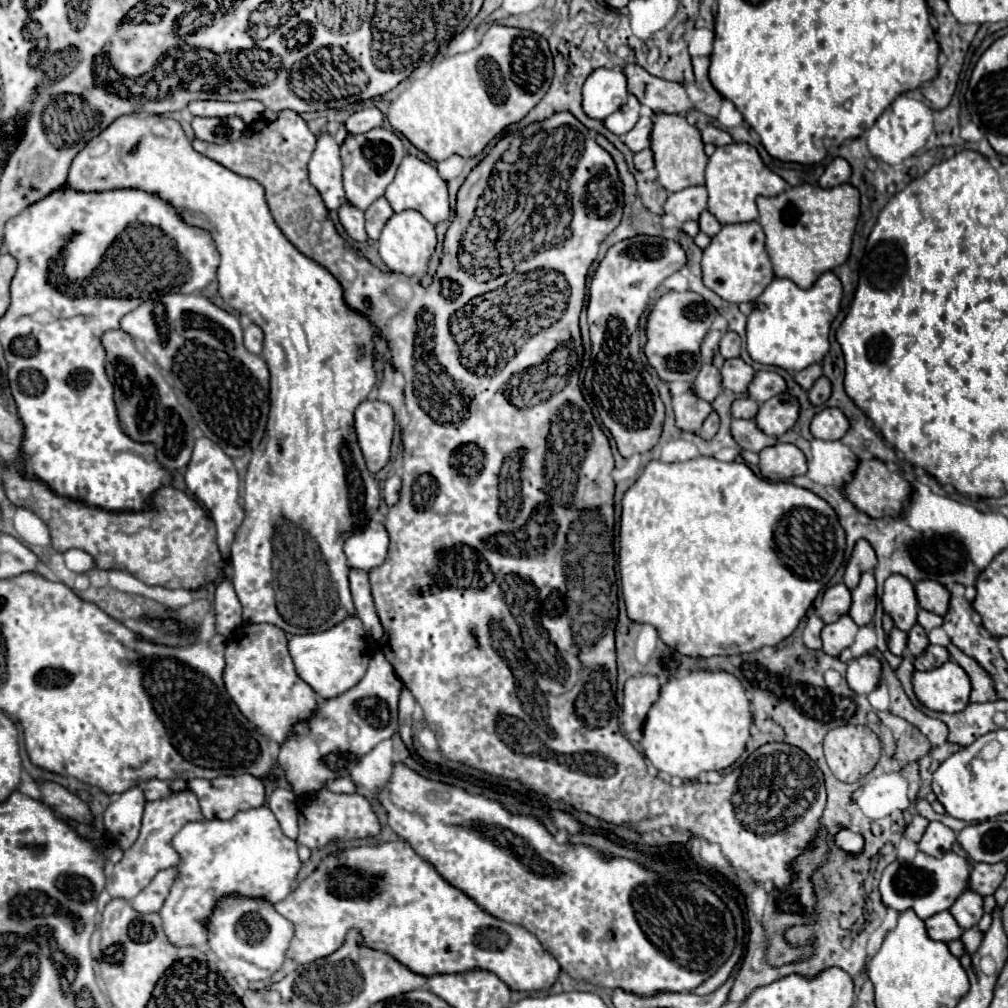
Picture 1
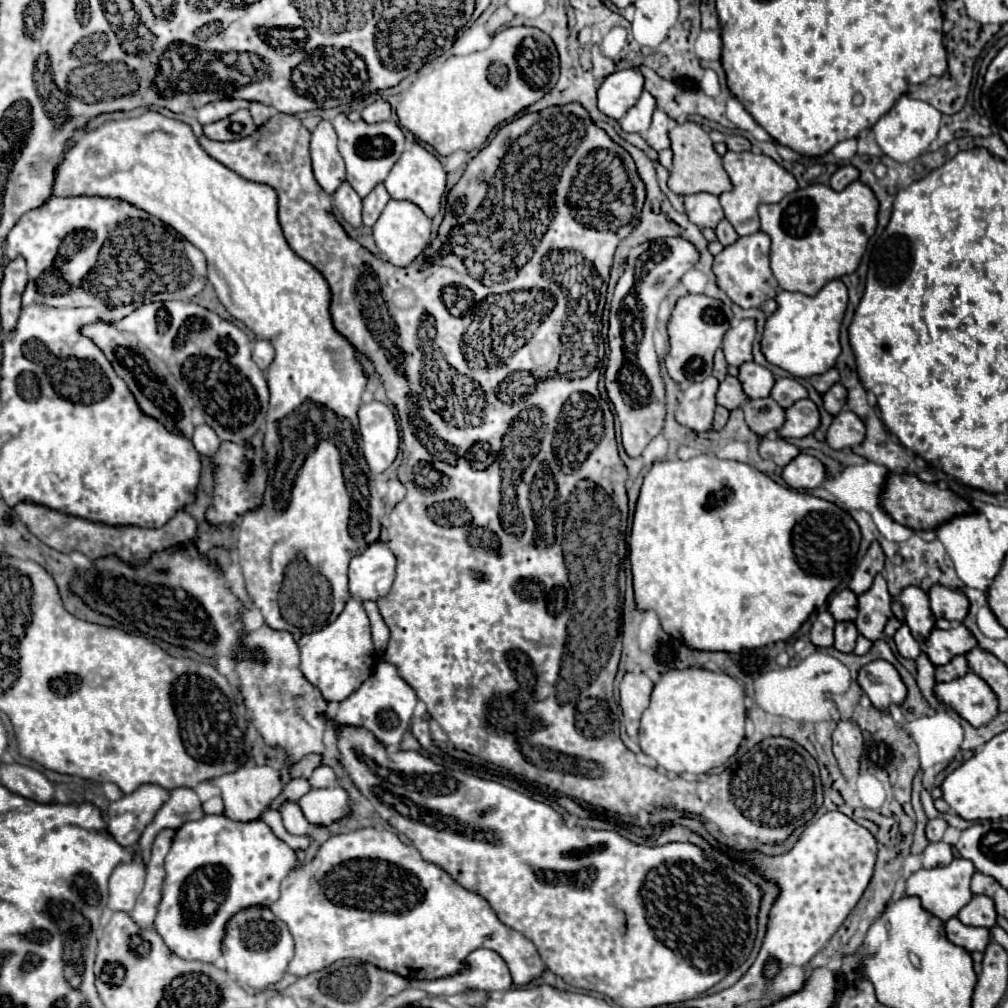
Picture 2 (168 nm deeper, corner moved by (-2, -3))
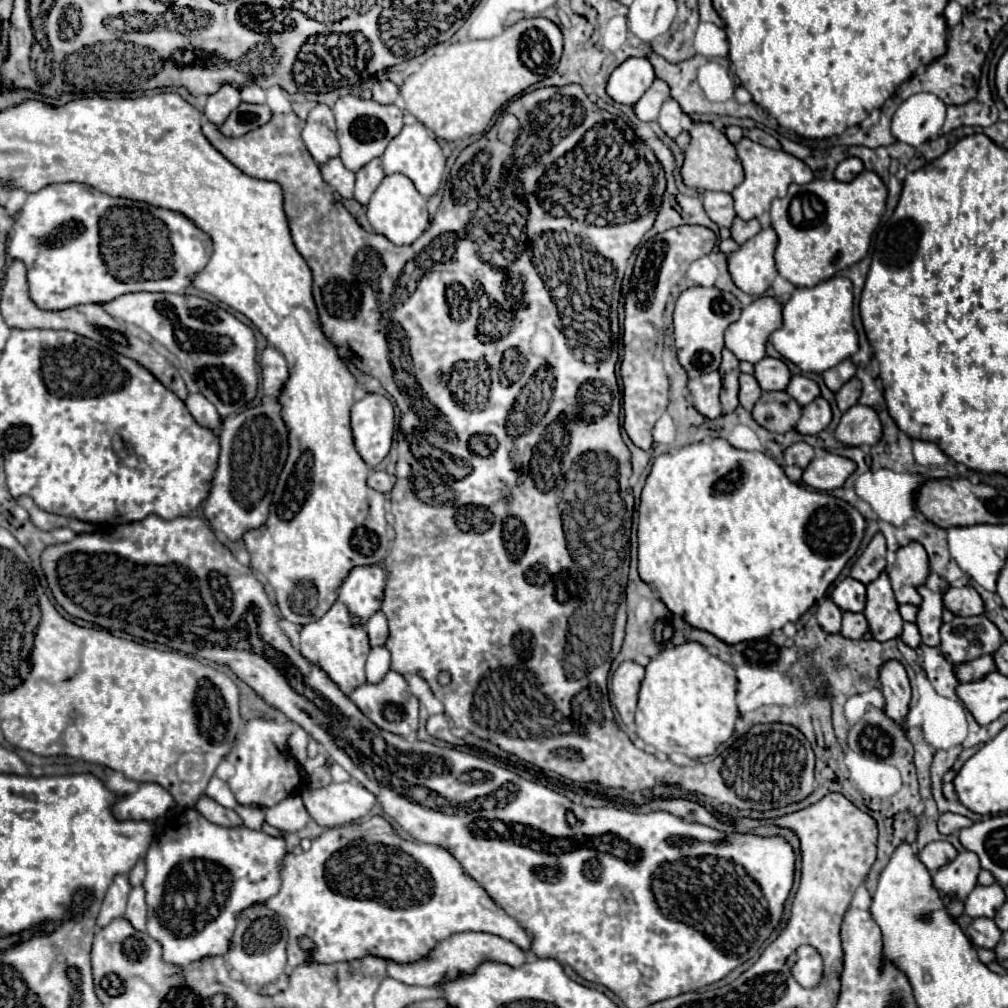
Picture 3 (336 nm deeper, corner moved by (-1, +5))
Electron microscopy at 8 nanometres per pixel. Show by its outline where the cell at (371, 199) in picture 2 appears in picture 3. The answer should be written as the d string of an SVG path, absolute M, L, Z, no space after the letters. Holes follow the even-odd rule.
M375 158L371 160L367 166L363 166L357 174L357 182L355 182L355 200L361 206L369 204L369 198L373 196L373 190L377 190L377 186L383 182L385 174L381 168L381 160Z

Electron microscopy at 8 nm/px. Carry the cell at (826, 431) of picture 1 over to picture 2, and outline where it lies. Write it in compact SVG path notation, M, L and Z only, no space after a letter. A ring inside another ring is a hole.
M848 408L842 410L838 416L834 416L834 422L830 424L826 434L826 442L834 450L858 446L864 438L866 438L864 422Z

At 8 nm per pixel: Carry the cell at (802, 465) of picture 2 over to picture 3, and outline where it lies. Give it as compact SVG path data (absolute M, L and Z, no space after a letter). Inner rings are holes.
M823 454L823 456L813 456L809 466L803 468L803 484L827 492L833 488L841 488L845 478L855 470L855 462L837 454Z

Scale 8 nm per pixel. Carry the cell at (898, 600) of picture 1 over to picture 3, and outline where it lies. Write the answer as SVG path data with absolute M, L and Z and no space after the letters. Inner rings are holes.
M917 586L917 592L921 594L921 604L917 606L917 628L921 634L921 642L927 646L939 646L939 628L941 628L941 594L929 590L927 586Z

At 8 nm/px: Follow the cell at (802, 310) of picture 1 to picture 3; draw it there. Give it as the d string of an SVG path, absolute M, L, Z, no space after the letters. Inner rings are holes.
M833 276L813 288L795 288L783 304L783 324L771 334L771 344L789 362L803 372L825 372L857 352L857 334L853 328L853 292L851 280Z

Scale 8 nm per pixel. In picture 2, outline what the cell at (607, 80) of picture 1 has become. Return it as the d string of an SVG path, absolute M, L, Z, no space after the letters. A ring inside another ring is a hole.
M618 70L610 74L598 90L598 108L608 118L620 120L640 98L644 76L640 70Z

